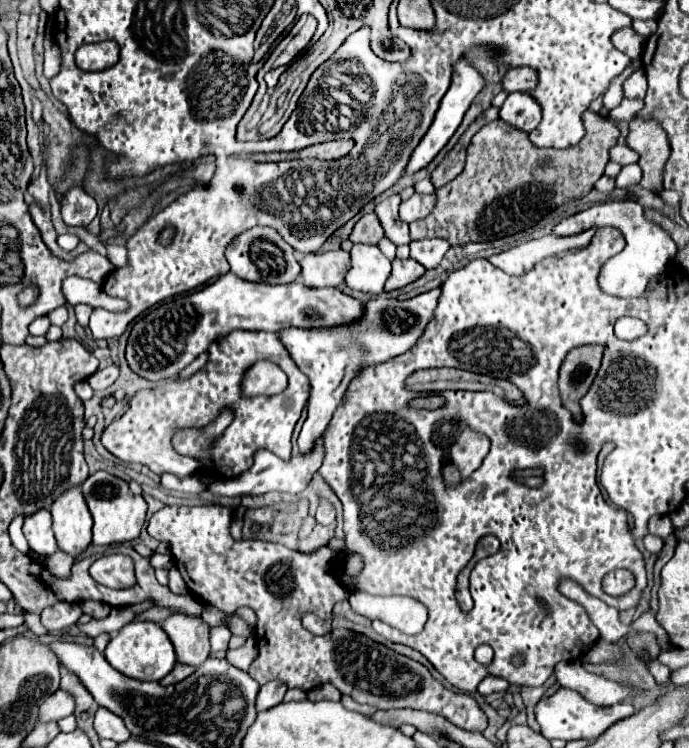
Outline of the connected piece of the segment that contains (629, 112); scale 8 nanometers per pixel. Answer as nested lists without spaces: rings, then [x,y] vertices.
[[[622,98],[622,102],[620,102],[614,110],[610,110],[608,116],[610,116],[612,120],[616,120],[616,122],[632,122],[634,116],[636,116],[636,112],[642,108],[642,104],[644,104],[644,100]]]

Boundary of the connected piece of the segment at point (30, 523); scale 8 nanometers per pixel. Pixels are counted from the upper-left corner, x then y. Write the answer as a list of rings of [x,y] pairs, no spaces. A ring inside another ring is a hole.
[[[40,508],[38,512],[26,516],[24,520],[24,536],[30,544],[30,548],[40,554],[40,556],[52,556],[58,546],[56,546],[56,538],[52,532],[52,516],[50,510]]]

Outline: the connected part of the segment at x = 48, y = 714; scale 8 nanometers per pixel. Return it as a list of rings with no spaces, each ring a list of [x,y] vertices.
[[[58,688],[54,694],[50,694],[40,708],[40,718],[38,722],[50,722],[50,720],[60,720],[64,716],[70,716],[74,712],[74,696],[68,692],[62,692]]]

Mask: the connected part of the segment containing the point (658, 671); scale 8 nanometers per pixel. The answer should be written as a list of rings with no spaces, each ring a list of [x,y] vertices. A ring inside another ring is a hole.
[[[658,660],[650,662],[650,664],[648,664],[648,670],[654,674],[654,678],[656,678],[656,684],[666,684],[666,682],[668,682],[666,674],[670,674],[670,670],[668,670],[664,664],[660,664]],[[666,670],[668,670],[668,672],[666,672]]]

